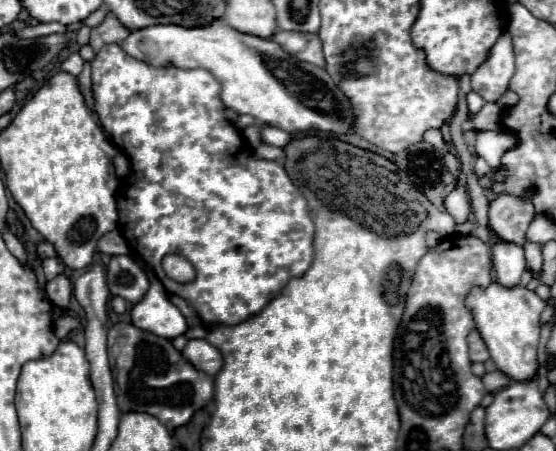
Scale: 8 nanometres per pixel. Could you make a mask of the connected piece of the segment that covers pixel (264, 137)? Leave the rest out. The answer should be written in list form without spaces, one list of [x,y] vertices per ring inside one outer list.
[[[261,124],[261,142],[271,146],[285,146],[289,140],[291,140],[291,134],[287,134],[285,130],[271,124]]]

